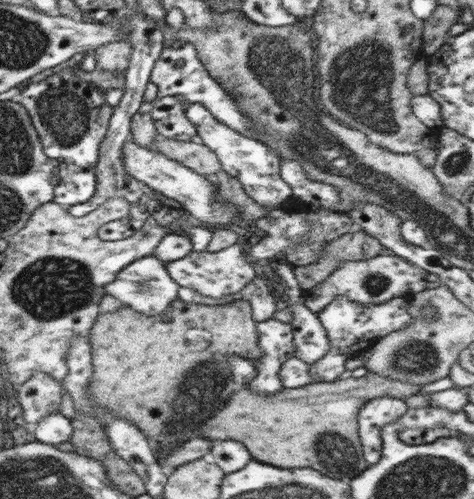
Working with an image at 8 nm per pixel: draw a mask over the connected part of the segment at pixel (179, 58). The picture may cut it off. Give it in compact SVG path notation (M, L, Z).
M174 40L170 45L168 45L168 47L163 45L163 48L161 50L162 51L160 53L160 57L158 57L158 59L156 59L156 61L153 63L152 69L150 70L150 73L149 73L149 82L153 83L157 87L158 98L166 97L170 95L186 96L190 104L199 103L200 105L203 105L219 122L222 122L224 125L227 125L230 129L237 131L240 135L243 135L244 137L249 137L249 138L252 138L253 140L258 140L259 142L262 142L267 147L267 143L265 143L265 141L261 141L261 137L259 137L257 133L253 133L253 131L251 131L251 123L249 122L249 120L246 119L245 117L242 117L242 115L239 114L239 110L235 106L235 101L233 101L233 99L231 99L231 97L220 87L220 84L216 80L212 79L209 76L209 73L203 67L203 64L201 64L200 61L196 59L196 51L194 51L195 47L190 42L187 42L186 40Z

